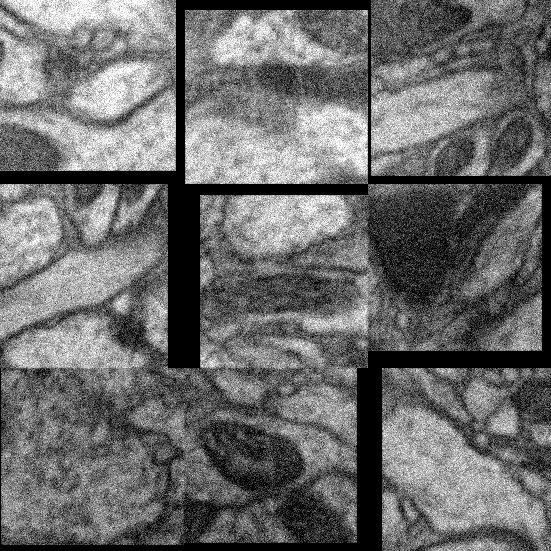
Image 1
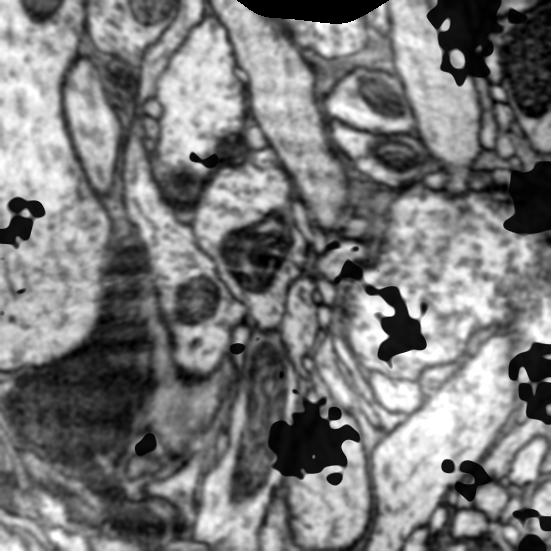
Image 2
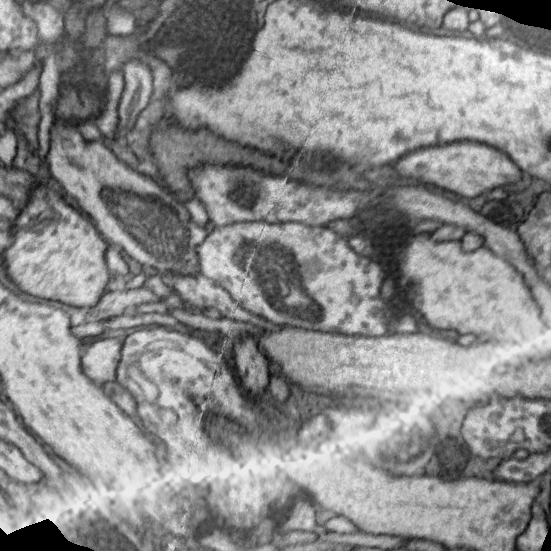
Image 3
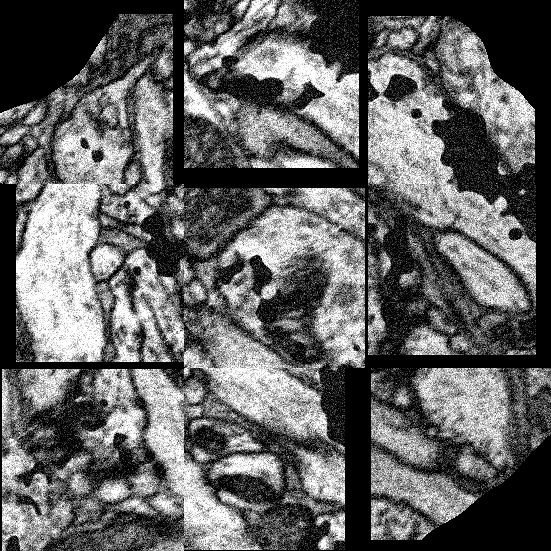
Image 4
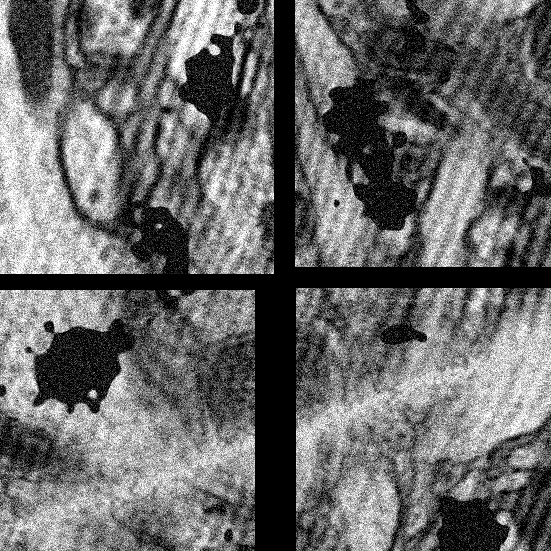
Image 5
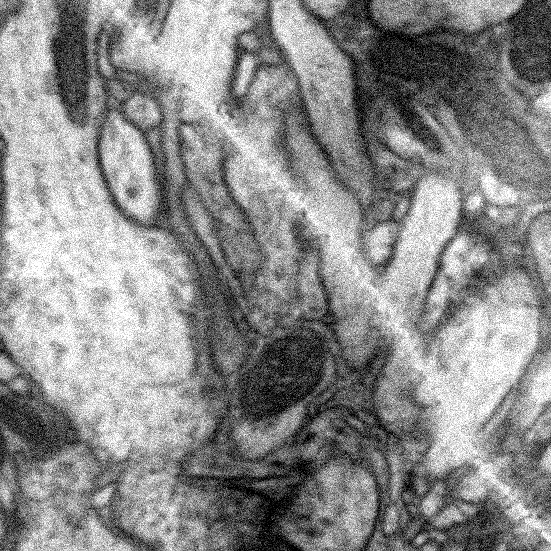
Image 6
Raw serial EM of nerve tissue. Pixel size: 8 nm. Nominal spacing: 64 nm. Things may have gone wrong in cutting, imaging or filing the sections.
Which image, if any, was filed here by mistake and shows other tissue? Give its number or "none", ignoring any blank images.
none

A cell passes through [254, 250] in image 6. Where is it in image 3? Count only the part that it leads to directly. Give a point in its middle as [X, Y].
[443, 234]

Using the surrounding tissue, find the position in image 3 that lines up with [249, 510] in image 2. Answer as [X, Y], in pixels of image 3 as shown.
[78, 175]

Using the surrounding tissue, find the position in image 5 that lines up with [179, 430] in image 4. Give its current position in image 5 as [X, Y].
[448, 197]

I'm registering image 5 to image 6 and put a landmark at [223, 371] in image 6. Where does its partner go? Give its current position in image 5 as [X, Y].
[176, 376]

